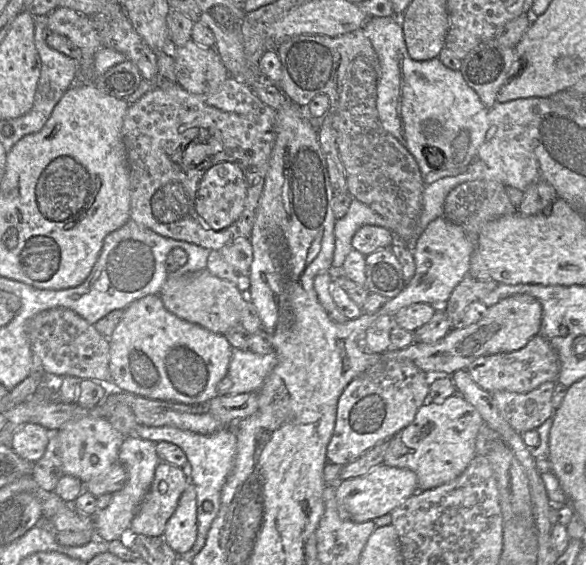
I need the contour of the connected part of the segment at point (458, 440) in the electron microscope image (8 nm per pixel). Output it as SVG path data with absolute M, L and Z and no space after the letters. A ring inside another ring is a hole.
M458 393L441 403L427 401L410 425L389 440L383 464L406 468L417 476L419 491L433 489L458 477L476 456L476 438L485 422Z

